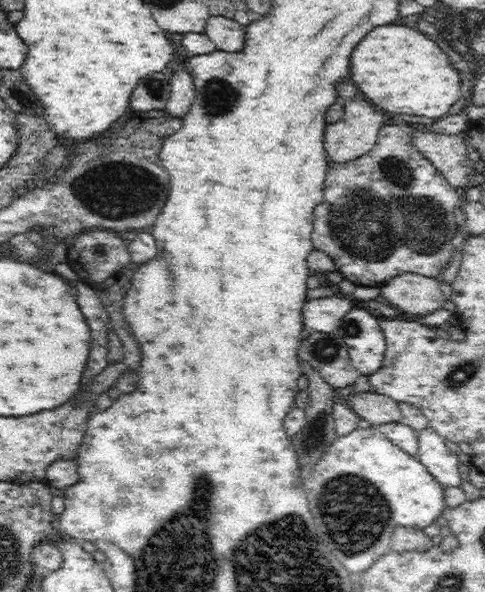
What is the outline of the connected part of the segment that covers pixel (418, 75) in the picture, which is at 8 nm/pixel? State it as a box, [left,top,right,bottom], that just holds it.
[351,25,461,119]

